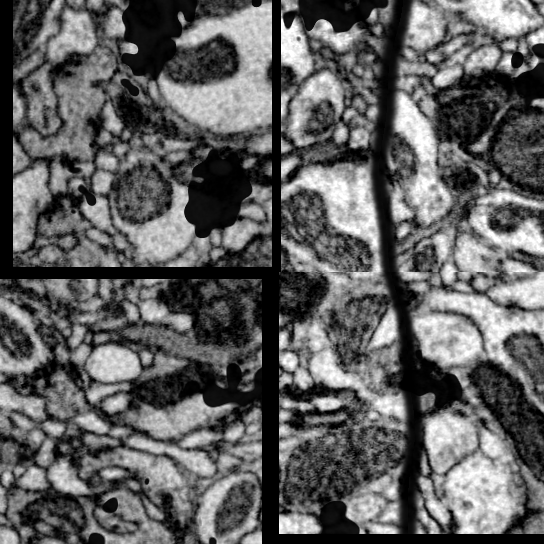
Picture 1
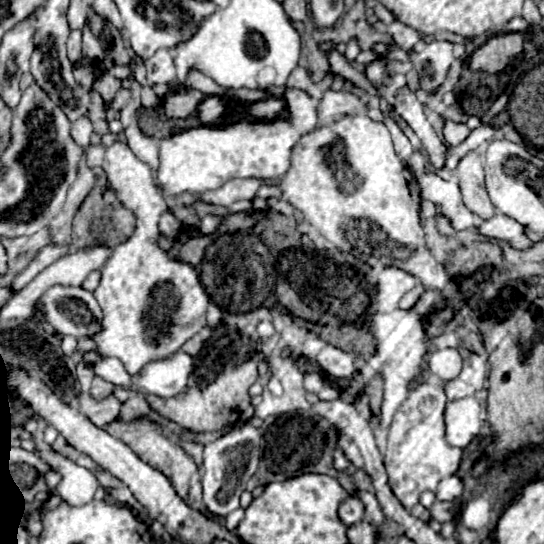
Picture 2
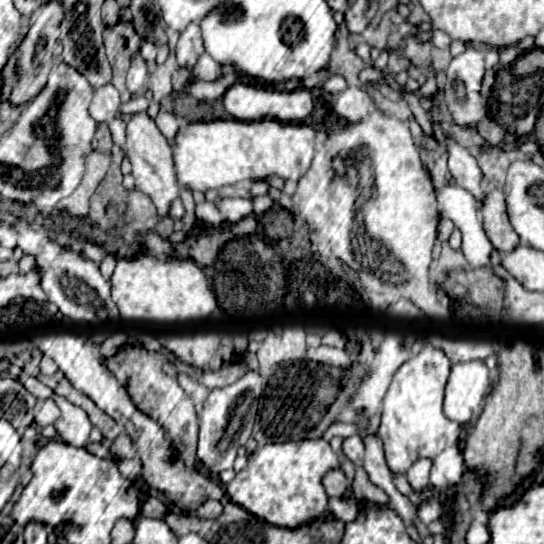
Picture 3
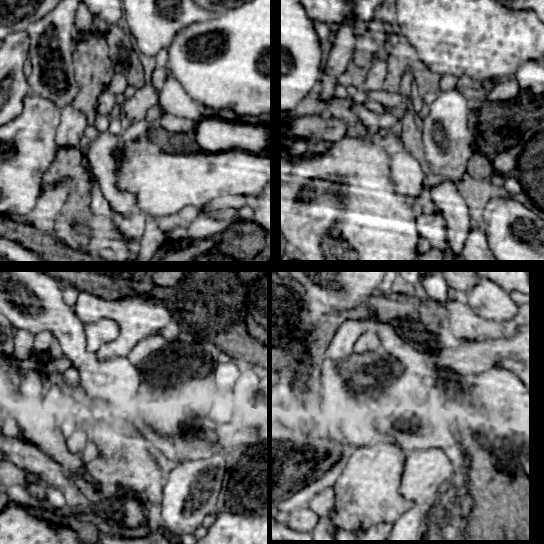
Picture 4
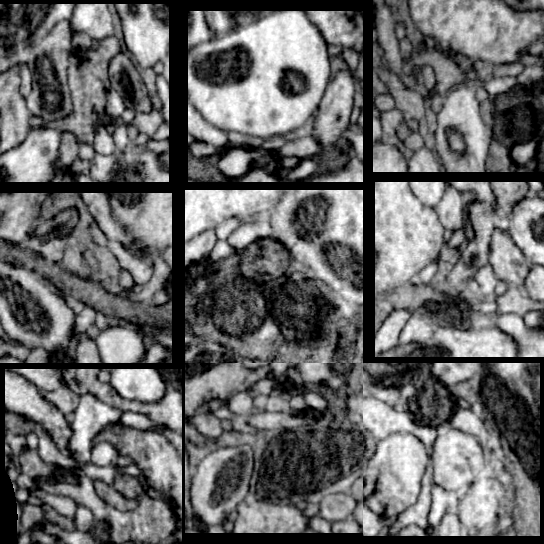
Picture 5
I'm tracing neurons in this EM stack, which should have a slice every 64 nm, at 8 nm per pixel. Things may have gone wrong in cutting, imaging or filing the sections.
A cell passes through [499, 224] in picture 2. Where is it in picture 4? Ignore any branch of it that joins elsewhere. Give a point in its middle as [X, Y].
[490, 302]

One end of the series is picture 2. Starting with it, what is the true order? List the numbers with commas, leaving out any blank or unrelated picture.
2, 3, 4, 5, 1

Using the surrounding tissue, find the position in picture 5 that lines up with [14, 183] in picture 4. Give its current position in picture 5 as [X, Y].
[22, 214]

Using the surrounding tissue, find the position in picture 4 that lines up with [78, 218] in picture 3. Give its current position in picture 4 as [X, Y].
[44, 233]

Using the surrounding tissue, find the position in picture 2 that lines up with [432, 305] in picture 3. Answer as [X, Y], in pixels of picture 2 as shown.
[422, 275]

